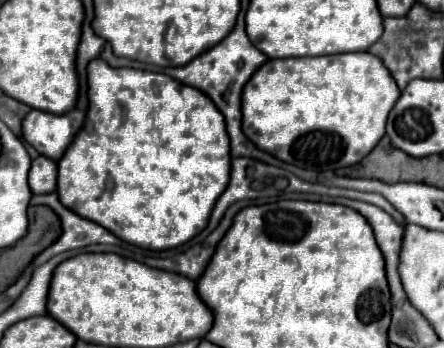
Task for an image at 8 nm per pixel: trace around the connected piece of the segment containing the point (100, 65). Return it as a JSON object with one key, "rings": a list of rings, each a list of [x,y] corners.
{"rings":[[[92,60],[88,64],[88,118],[84,122],[84,130],[76,136],[76,142],[68,148],[68,154],[64,154],[64,158],[60,160],[56,192],[60,194],[60,200],[66,202],[64,206],[68,206],[70,210],[78,212],[84,218],[92,218],[92,222],[104,226],[106,230],[112,230],[112,234],[116,234],[118,238],[150,250],[168,250],[192,240],[208,226],[212,206],[216,206],[220,194],[228,186],[230,160],[232,156],[230,156],[230,142],[224,126],[224,116],[220,114],[220,110],[216,110],[216,104],[210,102],[210,98],[204,92],[192,86],[184,86],[182,82],[176,82],[166,74],[134,70],[134,68],[112,68],[104,60]]]}

